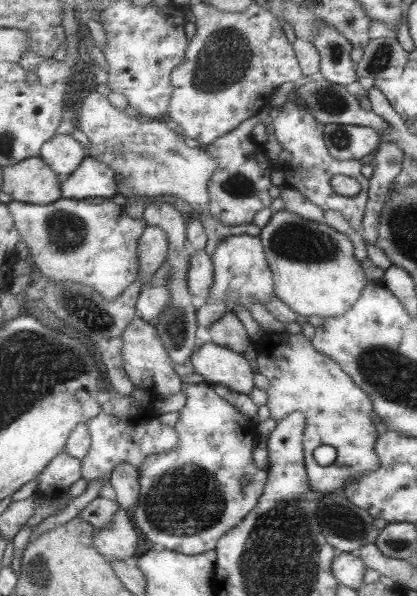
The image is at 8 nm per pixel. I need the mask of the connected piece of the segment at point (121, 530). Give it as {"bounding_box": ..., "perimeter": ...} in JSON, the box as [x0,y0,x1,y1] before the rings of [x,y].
{"bounding_box":[97,507,141,562],"perimeter":[[[121,507],[109,527],[97,528],[97,548],[111,562],[115,559],[127,561],[137,556],[141,544],[137,527],[133,524],[131,512]]]}

